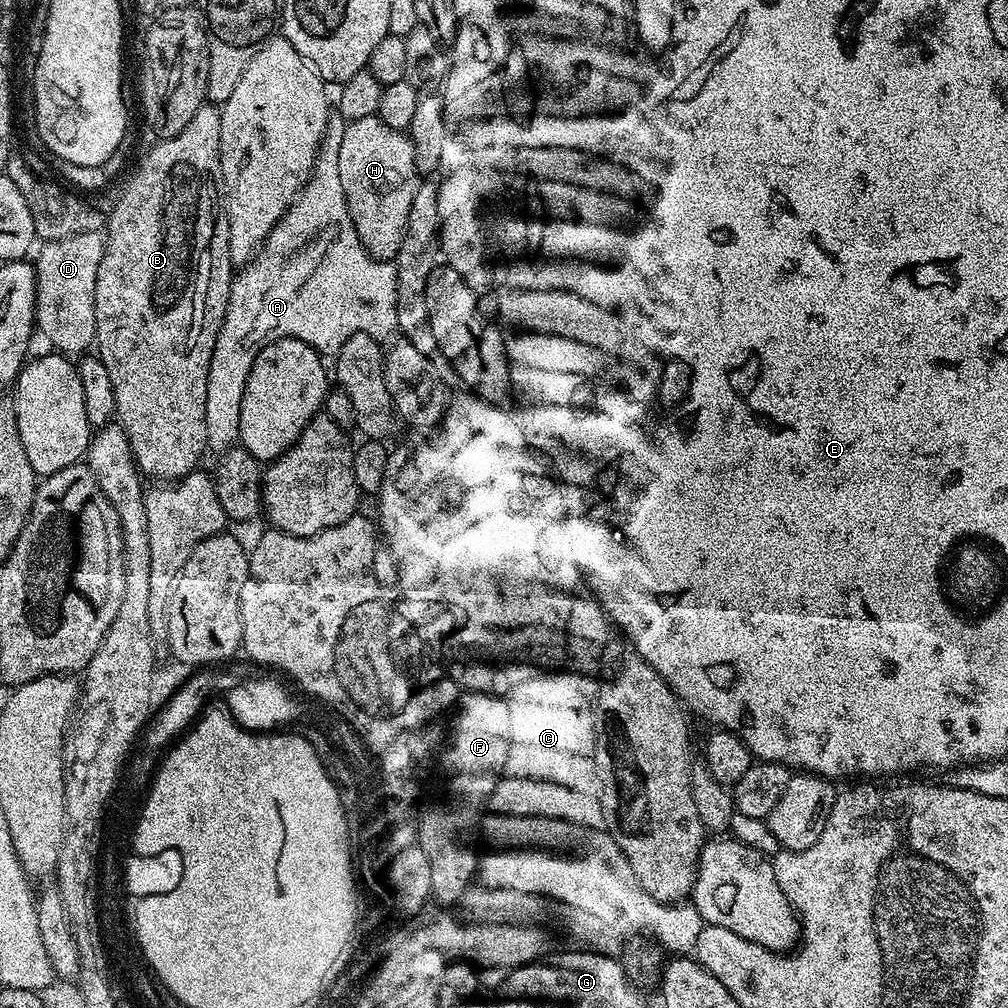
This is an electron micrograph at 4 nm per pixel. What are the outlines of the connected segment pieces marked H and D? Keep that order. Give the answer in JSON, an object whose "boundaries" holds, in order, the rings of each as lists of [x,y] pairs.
{"boundaries":[[[[379,115],[358,118],[344,128],[336,165],[348,216],[352,219],[360,245],[368,251],[369,256],[391,261],[400,251],[410,206],[418,187],[414,146],[410,136],[399,128],[386,126]]],[[[100,232],[67,236],[61,240],[46,240],[35,253],[36,322],[35,327],[61,353],[84,354],[93,347],[96,338],[94,286],[98,266],[104,253],[105,237]]]]}

